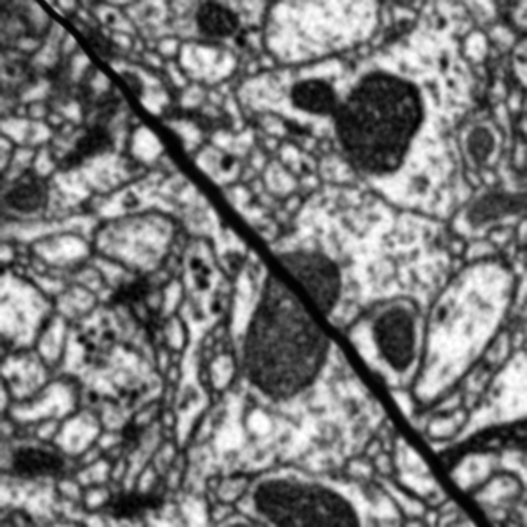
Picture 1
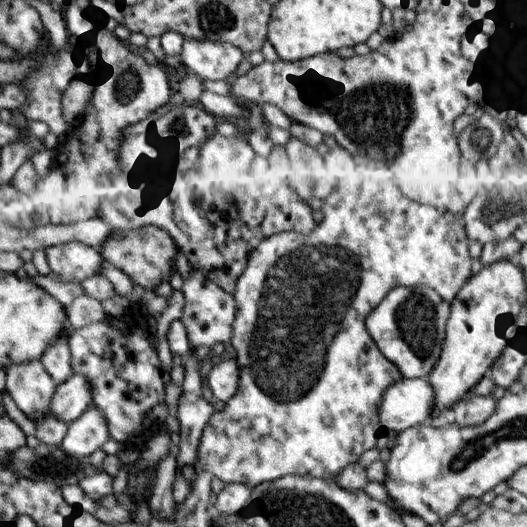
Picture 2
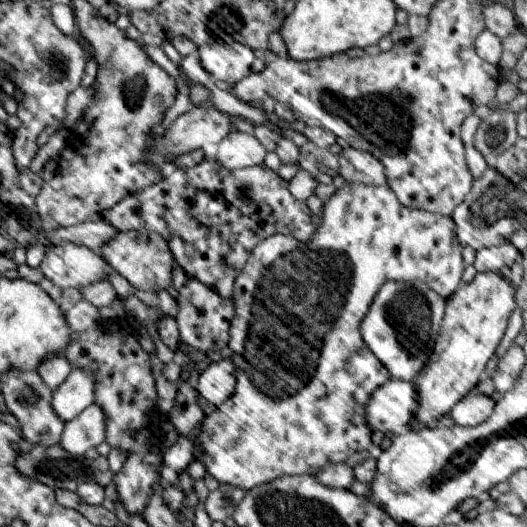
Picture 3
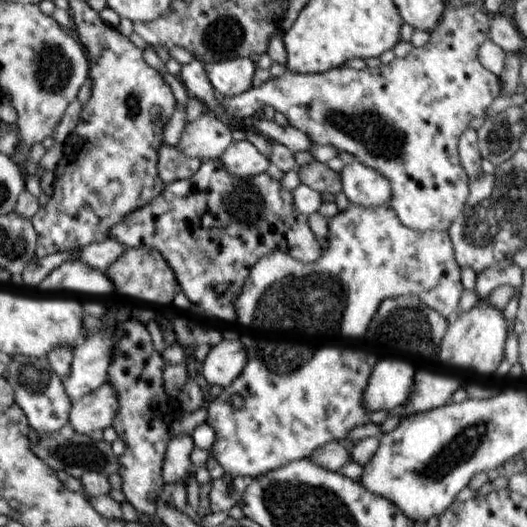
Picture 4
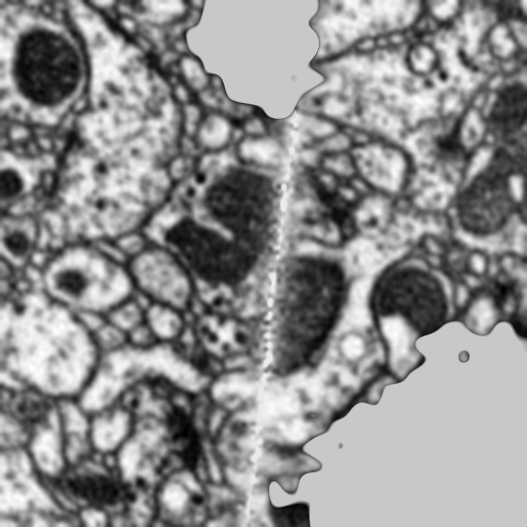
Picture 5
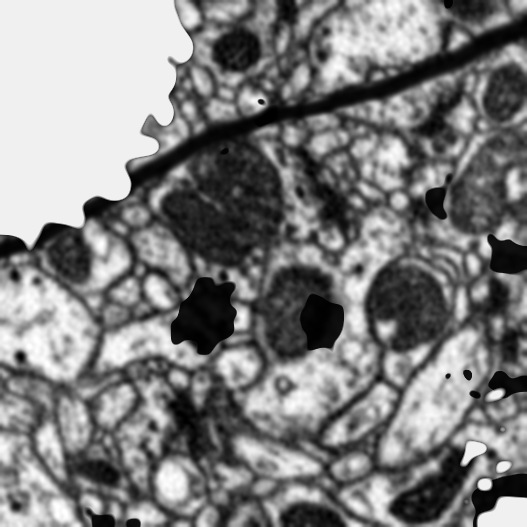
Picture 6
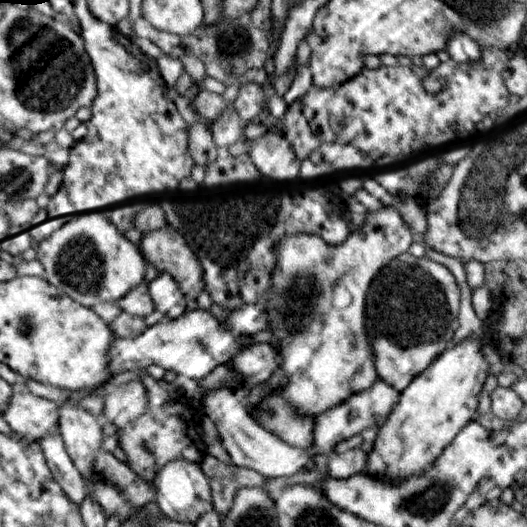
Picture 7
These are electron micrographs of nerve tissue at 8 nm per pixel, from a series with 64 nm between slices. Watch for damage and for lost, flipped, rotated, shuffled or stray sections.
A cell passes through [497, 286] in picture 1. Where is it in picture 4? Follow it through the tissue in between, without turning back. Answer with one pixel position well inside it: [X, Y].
[474, 344]

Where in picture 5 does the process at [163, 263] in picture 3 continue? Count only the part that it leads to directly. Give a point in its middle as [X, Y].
[168, 281]

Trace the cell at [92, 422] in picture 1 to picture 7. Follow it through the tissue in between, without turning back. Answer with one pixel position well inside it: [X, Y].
[126, 406]

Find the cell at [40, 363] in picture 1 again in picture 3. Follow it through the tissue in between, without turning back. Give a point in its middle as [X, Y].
[29, 398]

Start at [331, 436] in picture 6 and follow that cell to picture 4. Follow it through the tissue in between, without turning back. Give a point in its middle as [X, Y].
[393, 382]

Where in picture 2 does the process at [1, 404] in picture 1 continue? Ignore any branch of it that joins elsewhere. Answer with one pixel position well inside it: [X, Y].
[312, 383]

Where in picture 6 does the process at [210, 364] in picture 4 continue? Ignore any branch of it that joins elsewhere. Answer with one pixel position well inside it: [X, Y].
[241, 365]

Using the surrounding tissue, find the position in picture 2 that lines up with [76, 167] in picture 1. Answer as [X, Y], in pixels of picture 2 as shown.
[59, 176]

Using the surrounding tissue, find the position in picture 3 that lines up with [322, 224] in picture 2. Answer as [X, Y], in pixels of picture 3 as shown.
[313, 224]

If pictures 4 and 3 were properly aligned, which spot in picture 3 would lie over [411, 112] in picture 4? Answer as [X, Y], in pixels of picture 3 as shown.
[413, 100]

